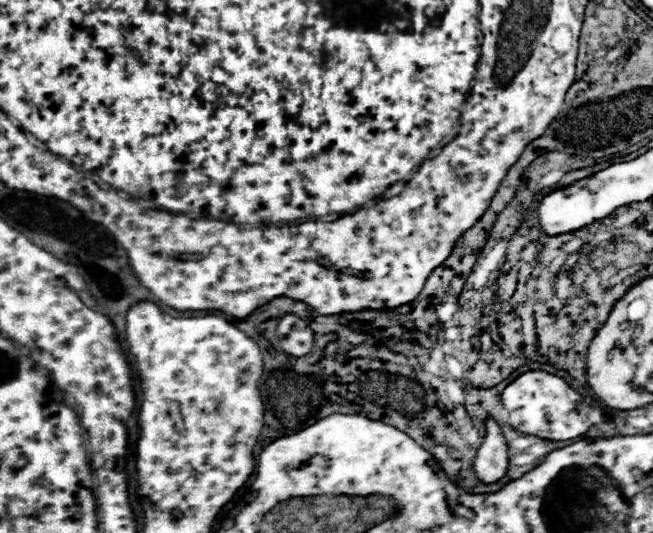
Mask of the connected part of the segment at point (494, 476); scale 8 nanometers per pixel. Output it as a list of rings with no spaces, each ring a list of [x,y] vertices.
[[[493,418],[487,420],[487,436],[477,450],[473,470],[483,484],[493,484],[501,480],[507,474],[509,466],[509,454],[507,454],[507,444],[501,434],[501,428],[495,424]]]

